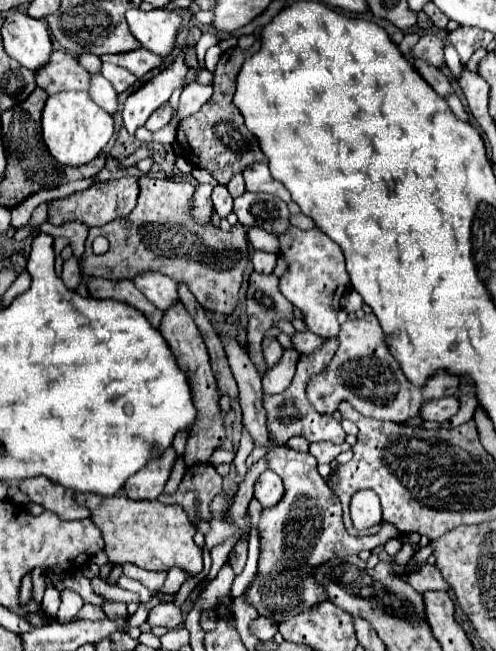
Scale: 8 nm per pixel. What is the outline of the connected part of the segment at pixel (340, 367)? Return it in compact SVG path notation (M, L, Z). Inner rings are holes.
M365 314L357 320L347 320L339 332L339 350L335 352L329 368L315 376L307 386L307 396L317 412L333 414L341 400L347 400L357 412L377 420L391 422L407 422L419 416L423 402L439 400L445 396L455 396L459 388L459 378L455 374L447 374L447 370L435 372L423 386L415 386L407 382L399 362L389 352L387 336L383 334L375 314ZM391 390L391 400L389 400Z

